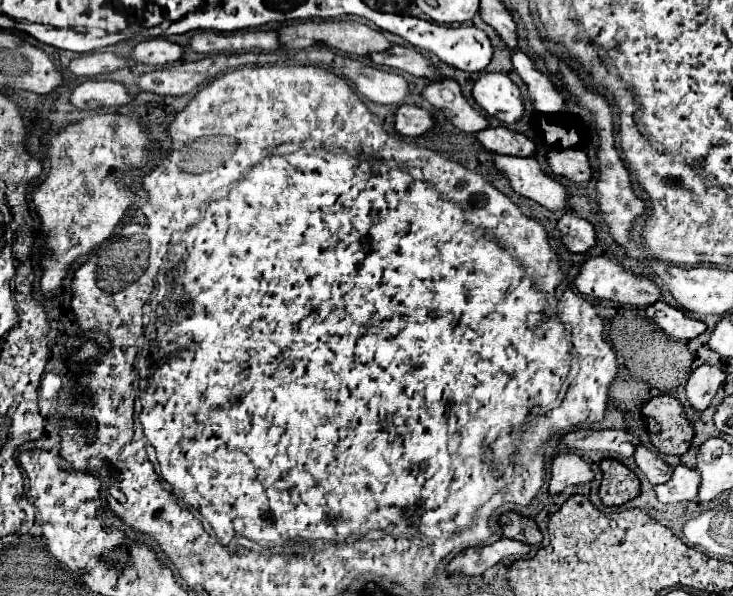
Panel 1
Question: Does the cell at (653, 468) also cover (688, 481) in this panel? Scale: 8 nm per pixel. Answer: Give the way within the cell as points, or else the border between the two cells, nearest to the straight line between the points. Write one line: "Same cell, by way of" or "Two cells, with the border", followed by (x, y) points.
Two cells, with the border (655, 485), (665, 484), (665, 482), (669, 481), (669, 478), (672, 474), (672, 467)

